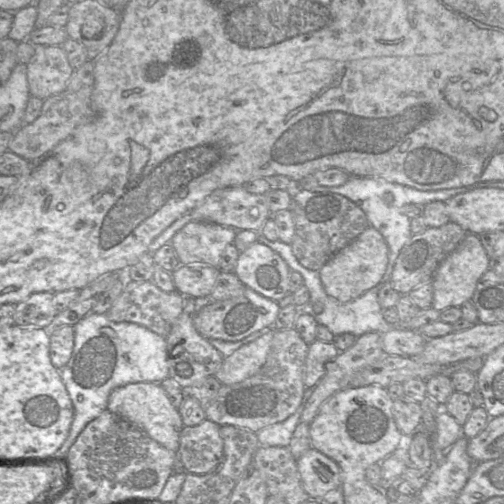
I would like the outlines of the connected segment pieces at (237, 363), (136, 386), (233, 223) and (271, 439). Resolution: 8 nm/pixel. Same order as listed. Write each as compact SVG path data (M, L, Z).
M269 329L256 340L225 357L214 377L221 385L232 385L256 374L266 361L275 331Z
M137 382L114 389L108 398L107 410L128 420L163 447L178 451L184 425L178 409L172 405L159 383Z
M235 186L215 190L190 215L192 221L258 231L271 213L266 194L252 194L242 186Z
M313 388L307 389L305 392L305 397L302 398L302 403L300 406L286 420L269 425L256 433L259 446L289 446L294 430L300 422L301 414L312 392Z

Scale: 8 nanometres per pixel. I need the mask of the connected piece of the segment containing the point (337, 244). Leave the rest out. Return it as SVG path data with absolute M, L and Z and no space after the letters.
M302 189L288 208L295 230L291 242L294 256L307 269L319 271L338 251L354 241L368 226L364 211L347 197L333 192Z

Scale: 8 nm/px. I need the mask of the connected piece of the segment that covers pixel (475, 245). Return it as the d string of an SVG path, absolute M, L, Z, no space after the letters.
M467 233L457 248L440 263L432 277L432 308L441 311L453 306L461 307L465 302L470 301L479 280L490 269L489 260L479 236Z

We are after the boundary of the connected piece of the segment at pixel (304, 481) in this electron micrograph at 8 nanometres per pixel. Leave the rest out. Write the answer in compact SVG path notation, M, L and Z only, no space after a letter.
M314 448L297 459L297 468L302 487L311 499L321 499L329 491L341 487L341 470L337 463Z

